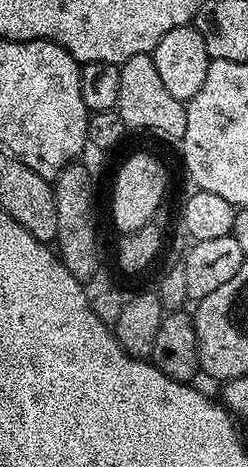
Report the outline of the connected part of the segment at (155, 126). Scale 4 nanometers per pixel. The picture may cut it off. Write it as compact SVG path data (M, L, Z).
M137 54L119 65L121 70L121 90L117 93L117 111L128 129L148 132L159 140L168 140L178 145L185 134L187 125L187 106L184 101L173 98L157 74L154 55Z

